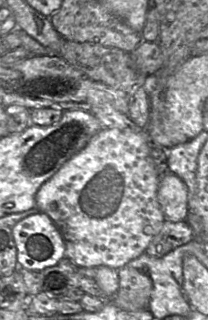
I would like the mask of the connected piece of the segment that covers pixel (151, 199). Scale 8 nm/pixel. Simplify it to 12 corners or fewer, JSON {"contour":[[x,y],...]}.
{"contour":[[102,128],[35,195],[78,267],[165,217],[147,132]]}

